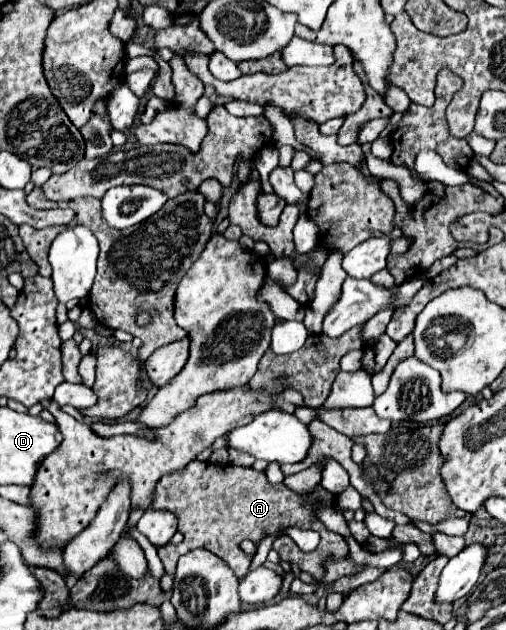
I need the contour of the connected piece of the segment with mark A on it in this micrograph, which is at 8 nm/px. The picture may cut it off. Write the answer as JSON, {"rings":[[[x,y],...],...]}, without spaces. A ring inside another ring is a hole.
{"rings":[[[193,460],[191,464],[187,464],[185,470],[175,472],[175,500],[173,474],[163,476],[163,480],[159,480],[155,488],[153,508],[175,512],[179,518],[179,532],[185,536],[183,542],[177,546],[159,548],[159,558],[165,566],[165,572],[169,576],[175,576],[175,564],[185,550],[207,548],[213,554],[219,554],[219,558],[229,564],[237,578],[243,578],[247,574],[251,556],[241,550],[241,540],[251,540],[255,546],[259,546],[261,540],[265,540],[267,536],[275,536],[271,548],[277,550],[281,560],[297,564],[301,572],[307,572],[319,580],[319,576],[323,574],[323,560],[327,560],[327,556],[335,556],[335,560],[347,556],[345,538],[327,530],[315,514],[315,510],[319,510],[321,506],[333,506],[333,502],[329,502],[333,498],[335,496],[321,484],[317,484],[315,490],[309,494],[299,494],[289,490],[285,484],[269,484],[265,472],[257,472],[253,468],[239,468],[231,464],[217,466],[211,462]],[[287,528],[309,528],[319,532],[321,542],[317,550],[301,552],[297,544],[285,534]]]}

